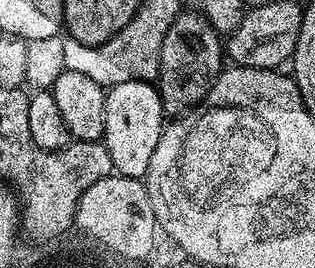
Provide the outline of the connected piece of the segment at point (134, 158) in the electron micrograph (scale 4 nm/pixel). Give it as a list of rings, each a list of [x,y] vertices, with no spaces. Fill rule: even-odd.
[[[128,80],[109,86],[106,91],[106,129],[102,142],[110,153],[112,170],[117,175],[143,180],[150,169],[150,157],[158,146],[166,122],[164,103],[155,82]]]

